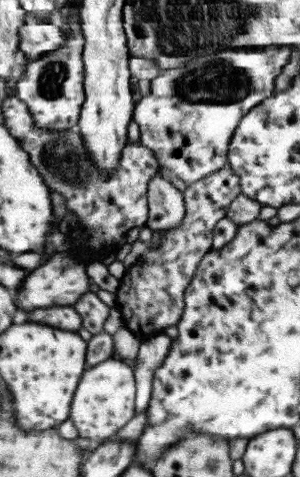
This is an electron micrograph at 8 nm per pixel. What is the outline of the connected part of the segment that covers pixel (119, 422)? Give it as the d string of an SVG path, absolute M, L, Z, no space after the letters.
M115 356L96 367L88 369L80 391L76 391L76 403L72 403L72 419L80 437L94 439L100 445L110 441L137 413L137 382L132 363Z

